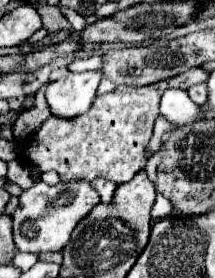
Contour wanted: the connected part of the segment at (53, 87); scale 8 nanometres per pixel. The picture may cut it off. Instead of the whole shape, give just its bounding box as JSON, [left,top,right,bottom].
[46,71,102,117]

